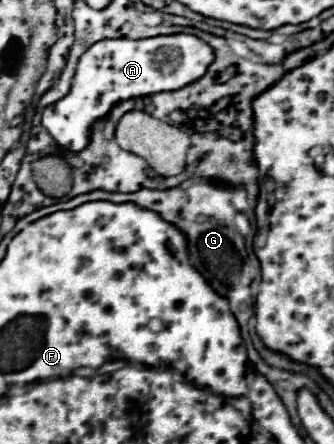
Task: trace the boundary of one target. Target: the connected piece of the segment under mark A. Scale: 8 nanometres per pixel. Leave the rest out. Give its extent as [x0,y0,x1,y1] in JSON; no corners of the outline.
[42,35,214,153]

